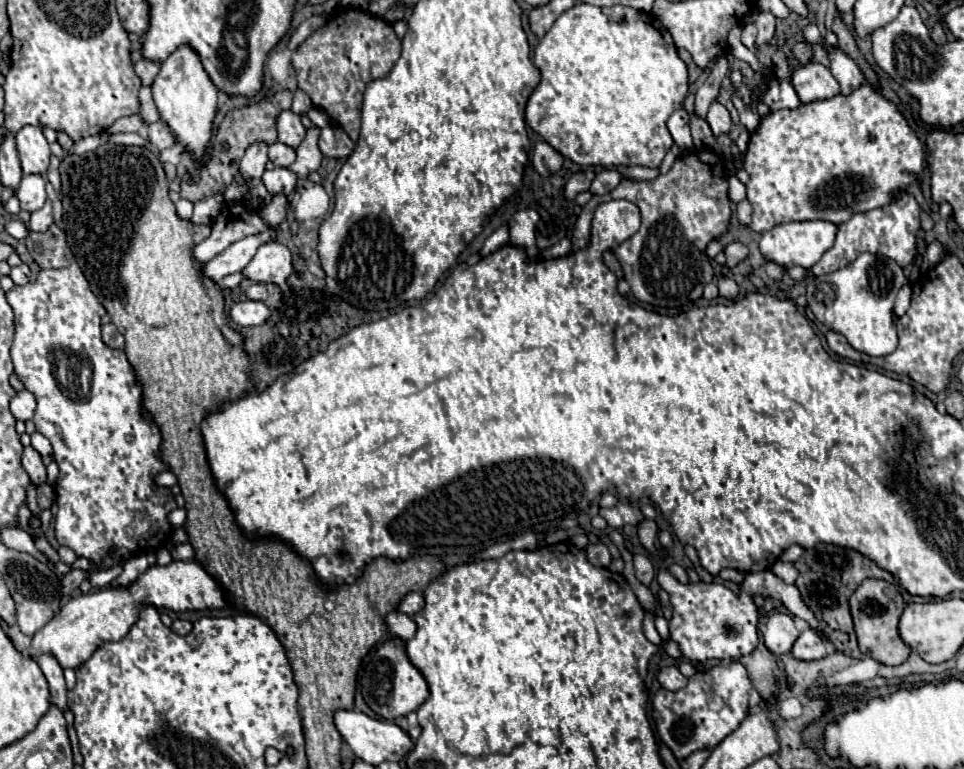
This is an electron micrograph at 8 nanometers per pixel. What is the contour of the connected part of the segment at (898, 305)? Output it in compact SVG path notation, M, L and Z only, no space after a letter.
M905 284L899 290L894 304L894 312L898 318L903 316L907 312L907 309L909 309L911 296L912 288L909 284Z

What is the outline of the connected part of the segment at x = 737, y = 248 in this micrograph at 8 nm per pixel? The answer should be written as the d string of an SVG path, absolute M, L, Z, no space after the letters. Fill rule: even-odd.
M735 241L735 243L731 243L731 245L725 249L725 257L727 257L725 265L727 265L727 267L735 267L741 259L747 257L747 247Z

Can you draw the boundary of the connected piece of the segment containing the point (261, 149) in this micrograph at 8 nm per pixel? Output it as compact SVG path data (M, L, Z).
M255 143L247 149L239 165L239 175L243 175L243 179L259 179L265 171L265 163L267 163L267 145Z

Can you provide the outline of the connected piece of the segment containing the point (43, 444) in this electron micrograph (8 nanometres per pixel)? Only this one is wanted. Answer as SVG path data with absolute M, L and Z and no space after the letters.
M33 433L33 435L31 435L31 445L33 445L41 455L51 455L51 453L53 453L51 441L49 441L45 435L41 435L41 433Z

